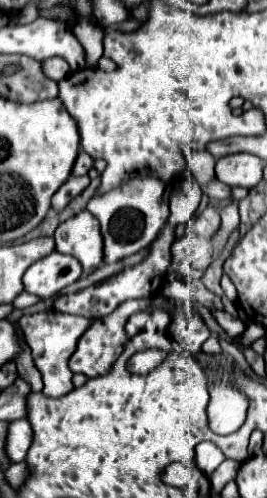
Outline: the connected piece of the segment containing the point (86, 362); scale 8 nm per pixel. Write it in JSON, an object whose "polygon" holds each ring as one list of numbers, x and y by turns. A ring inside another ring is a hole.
{"polygon":[[133,299,133,301,125,301,121,307,117,307,111,315,93,321,93,325,81,335,77,349,73,353,73,357,69,359,69,367,73,373,83,373,87,377,101,377,107,375,113,367,113,363,117,361,117,357,121,355,121,351,125,349,125,343,129,341,129,337,125,335,125,323,127,319,135,313,135,311,143,311,149,307,149,299]]}

